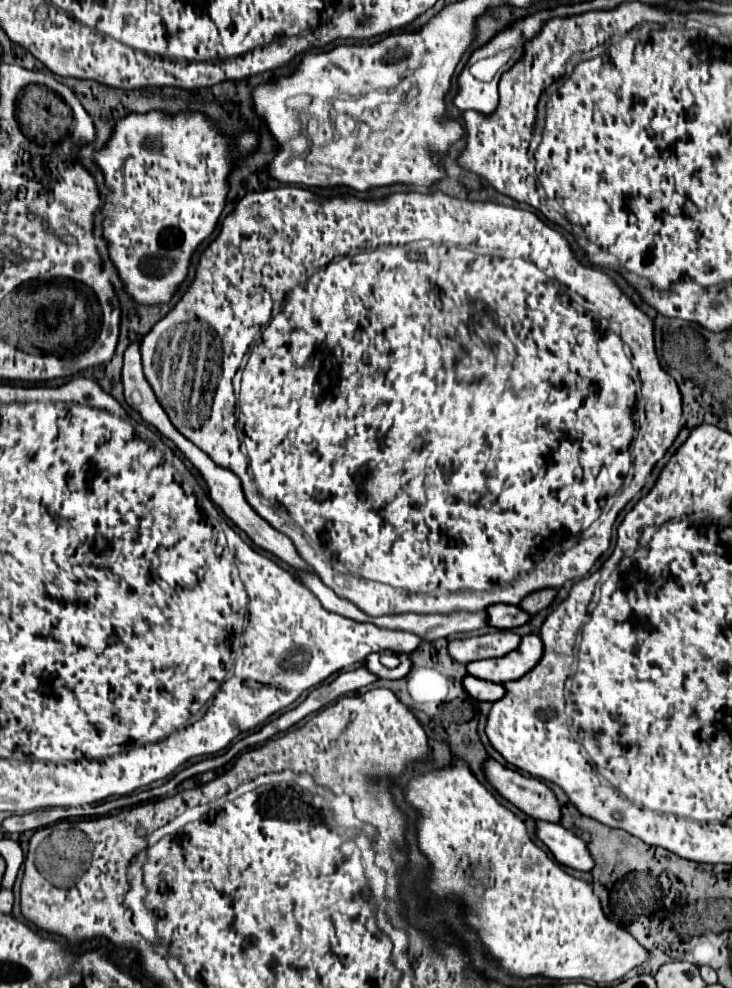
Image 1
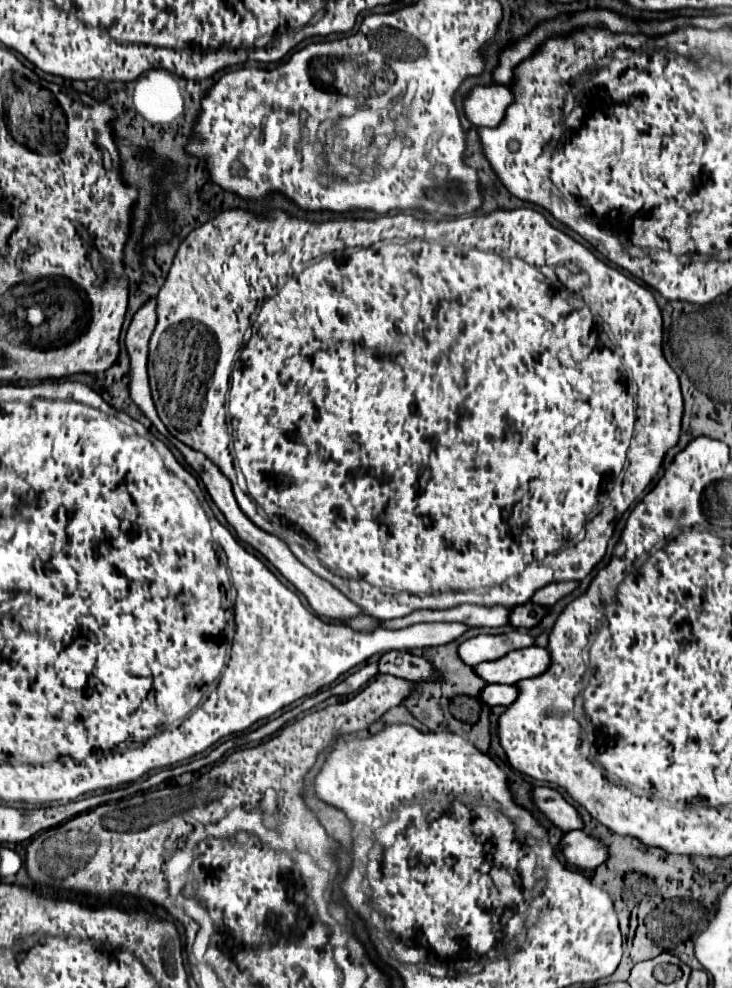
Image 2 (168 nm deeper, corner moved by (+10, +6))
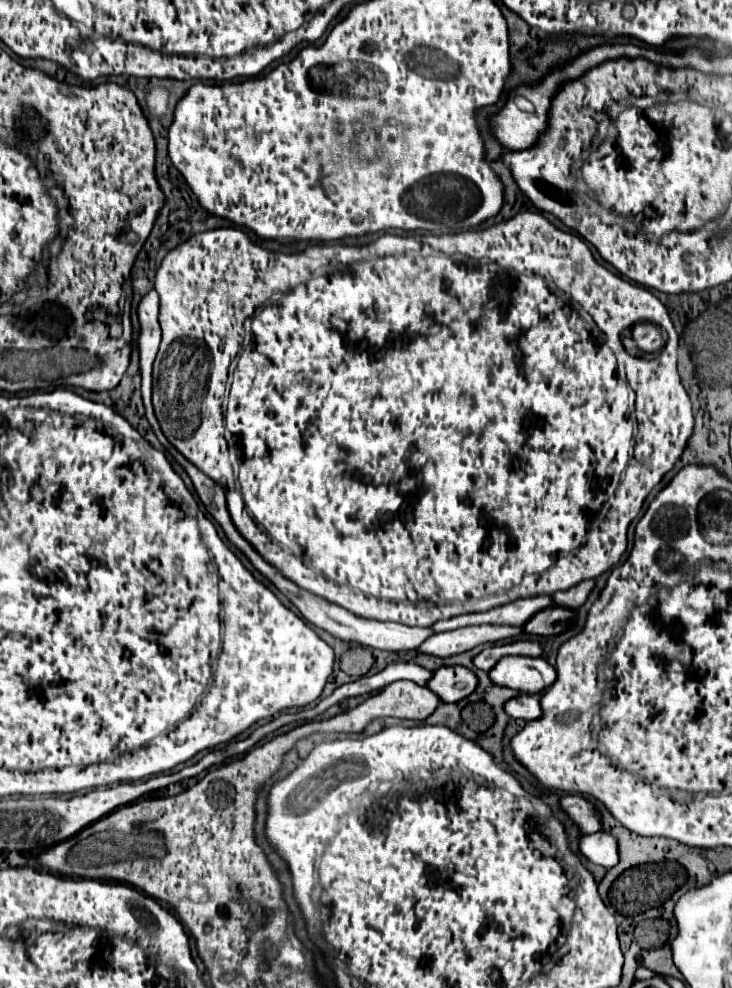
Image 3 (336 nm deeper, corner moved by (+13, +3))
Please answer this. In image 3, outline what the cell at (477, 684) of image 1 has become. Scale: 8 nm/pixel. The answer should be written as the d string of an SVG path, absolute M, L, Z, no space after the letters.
M521 695L517 699L511 699L505 703L505 711L513 719L523 719L523 721L541 719L539 695Z

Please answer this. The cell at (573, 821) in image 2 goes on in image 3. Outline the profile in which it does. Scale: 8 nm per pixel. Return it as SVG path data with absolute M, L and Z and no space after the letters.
M565 795L561 799L561 807L581 827L583 833L601 831L601 815L591 801L583 799L581 795Z

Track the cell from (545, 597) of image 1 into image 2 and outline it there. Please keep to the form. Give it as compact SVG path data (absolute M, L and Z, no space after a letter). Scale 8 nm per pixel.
M556 582L556 584L546 584L544 588L536 590L536 594L532 596L532 602L534 602L534 604L540 604L540 606L552 606L552 604L556 604L562 596L570 594L576 586L578 586L578 582Z

